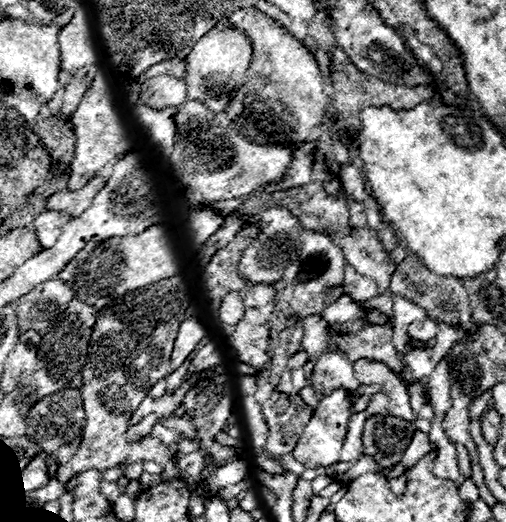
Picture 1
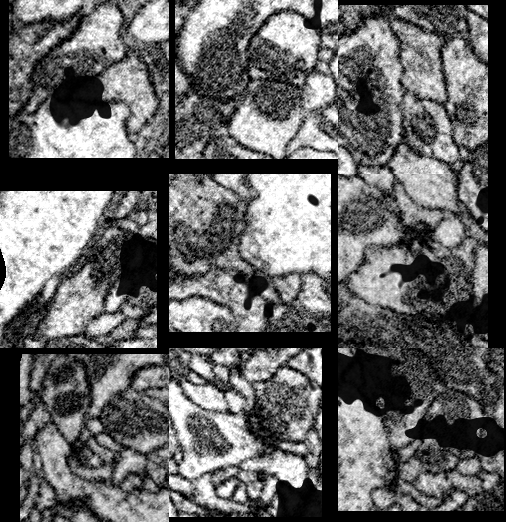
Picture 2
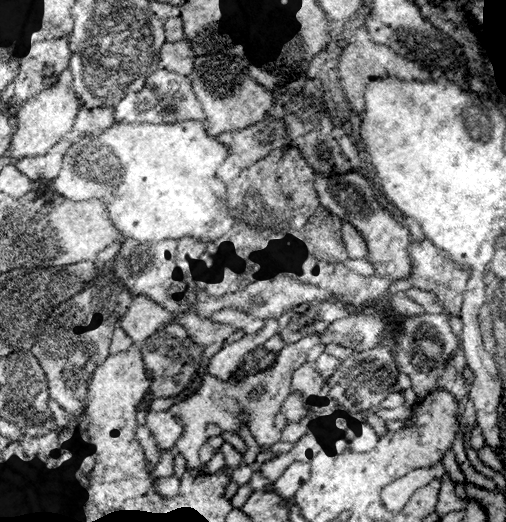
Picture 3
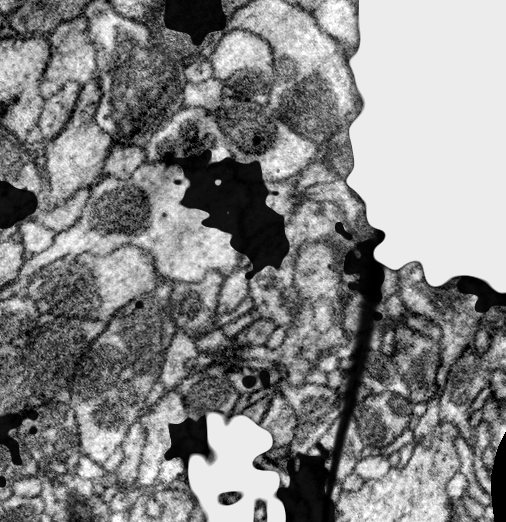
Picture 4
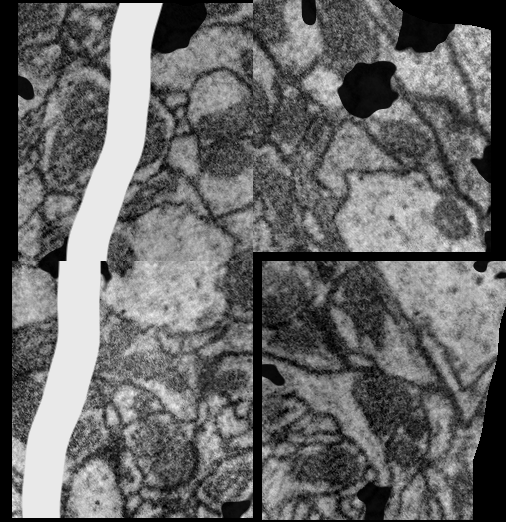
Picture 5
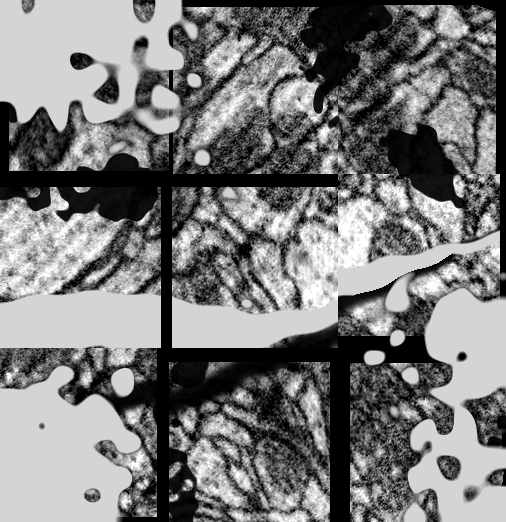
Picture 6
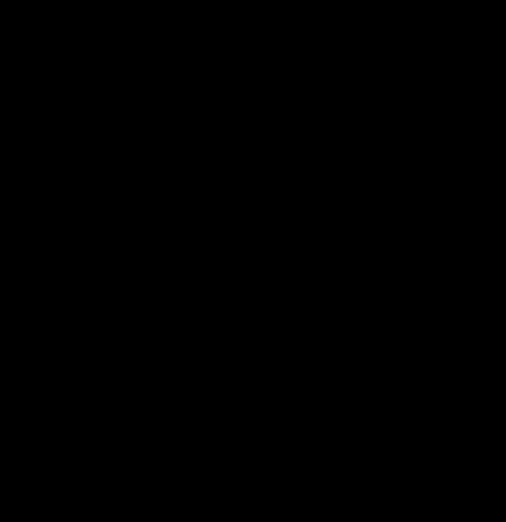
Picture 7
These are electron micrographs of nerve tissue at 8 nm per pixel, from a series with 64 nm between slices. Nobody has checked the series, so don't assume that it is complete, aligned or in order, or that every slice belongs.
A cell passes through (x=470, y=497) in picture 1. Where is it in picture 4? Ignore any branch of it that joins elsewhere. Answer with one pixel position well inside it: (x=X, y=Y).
(x=457, y=486)

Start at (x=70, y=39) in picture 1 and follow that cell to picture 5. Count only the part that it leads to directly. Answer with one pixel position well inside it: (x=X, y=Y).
(x=32, y=73)

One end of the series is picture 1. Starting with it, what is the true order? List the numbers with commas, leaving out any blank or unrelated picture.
1, 6, 4, 3, 2, 5

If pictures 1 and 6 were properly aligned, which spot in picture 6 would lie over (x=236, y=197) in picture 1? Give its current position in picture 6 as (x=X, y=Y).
(x=247, y=238)

